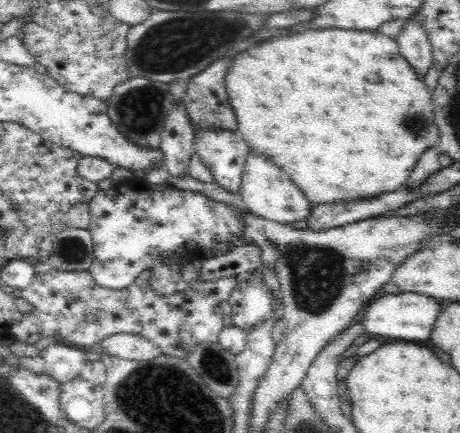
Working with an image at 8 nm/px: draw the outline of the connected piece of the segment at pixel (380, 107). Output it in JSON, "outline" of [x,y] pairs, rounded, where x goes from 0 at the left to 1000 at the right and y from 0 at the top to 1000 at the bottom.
{"outline":[[[704,62],[696,67],[665,67],[637,74],[639,81],[596,85],[557,109],[522,118],[504,132],[496,169],[487,173],[487,208],[496,222],[496,240],[513,268],[515,305],[539,333],[541,346],[561,360],[574,360],[600,379],[635,418],[661,443],[670,464],[683,476],[696,469],[722,469],[746,460],[783,460],[783,455],[813,455],[848,441],[861,441],[887,418],[909,358],[926,339],[952,337],[952,296],[943,289],[939,263],[939,226],[917,182],[909,182],[896,152],[874,132],[863,92],[850,90],[817,72],[778,72],[770,67],[739,67]]]}

